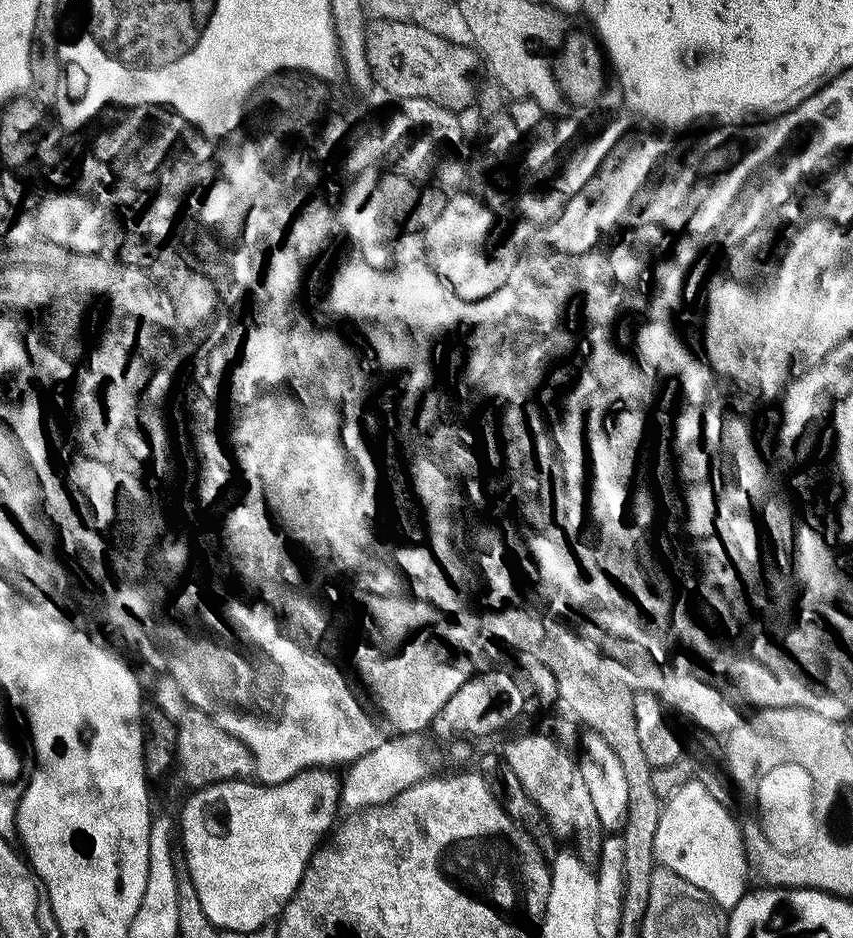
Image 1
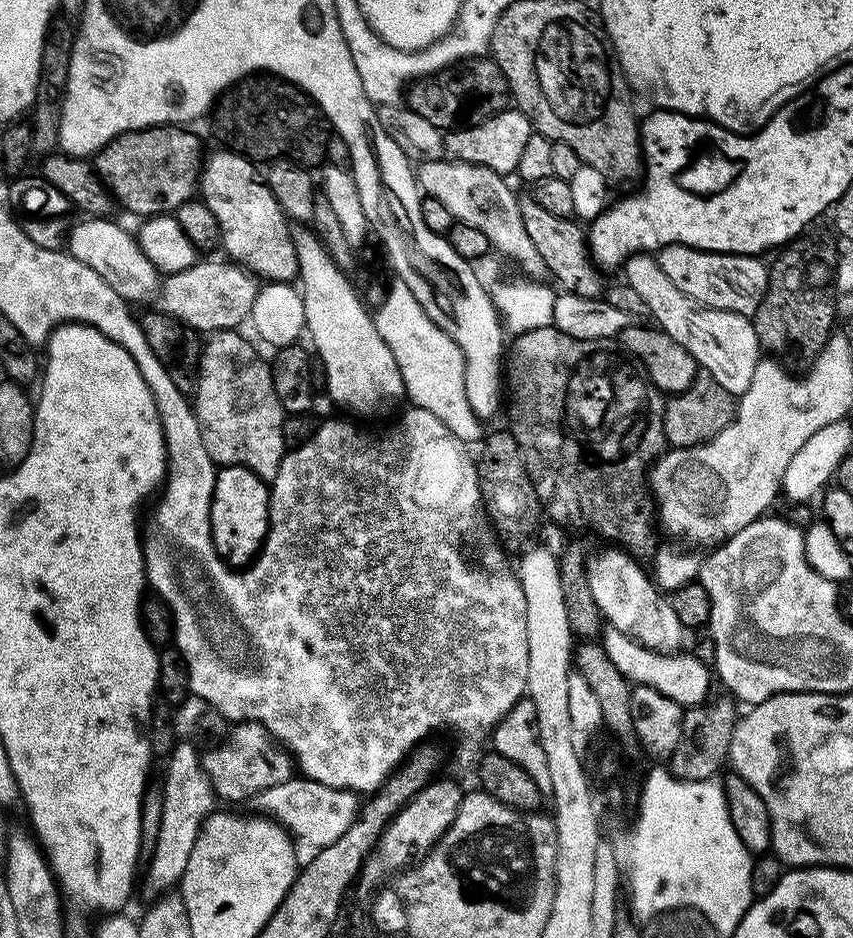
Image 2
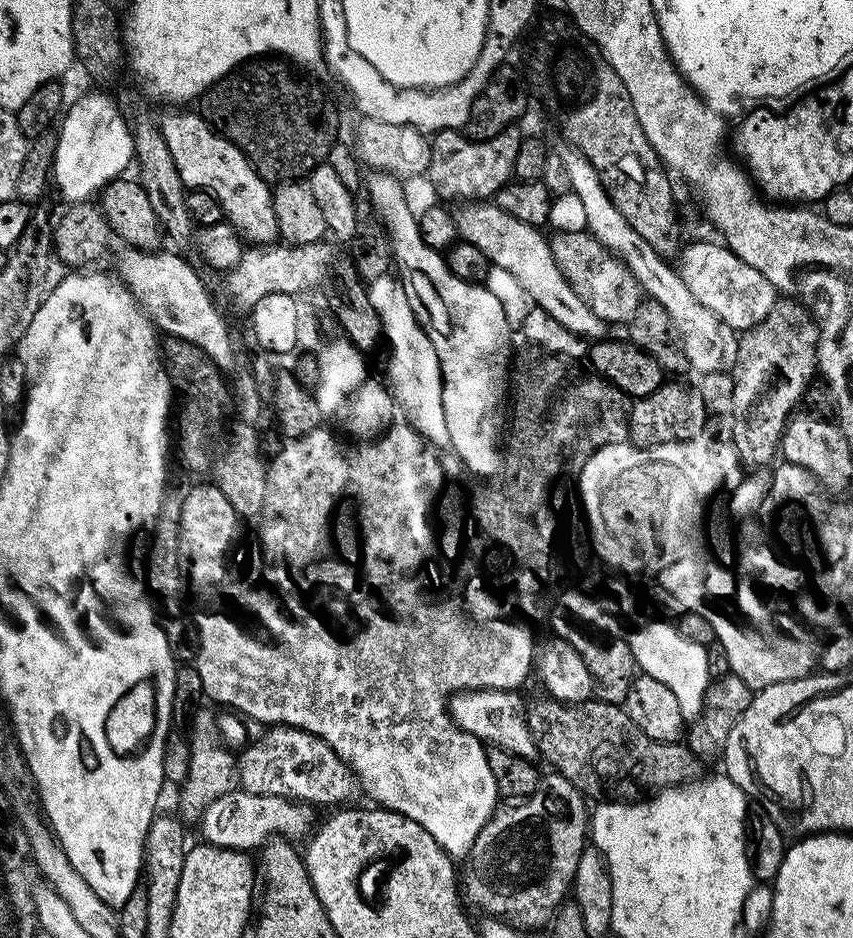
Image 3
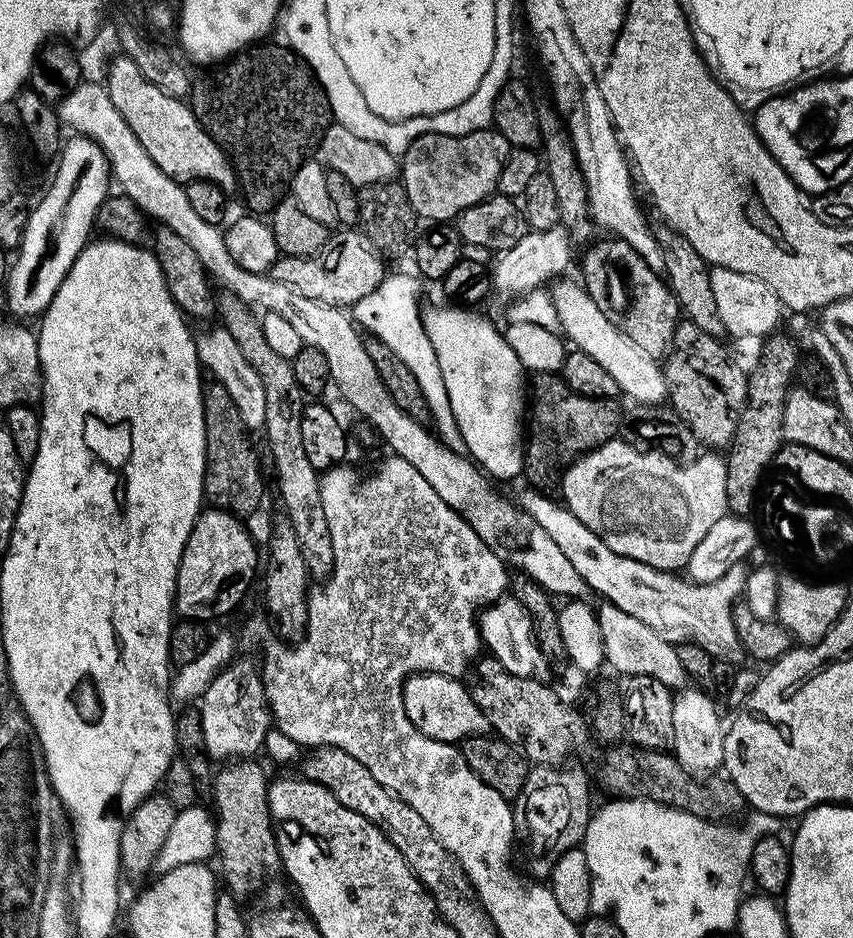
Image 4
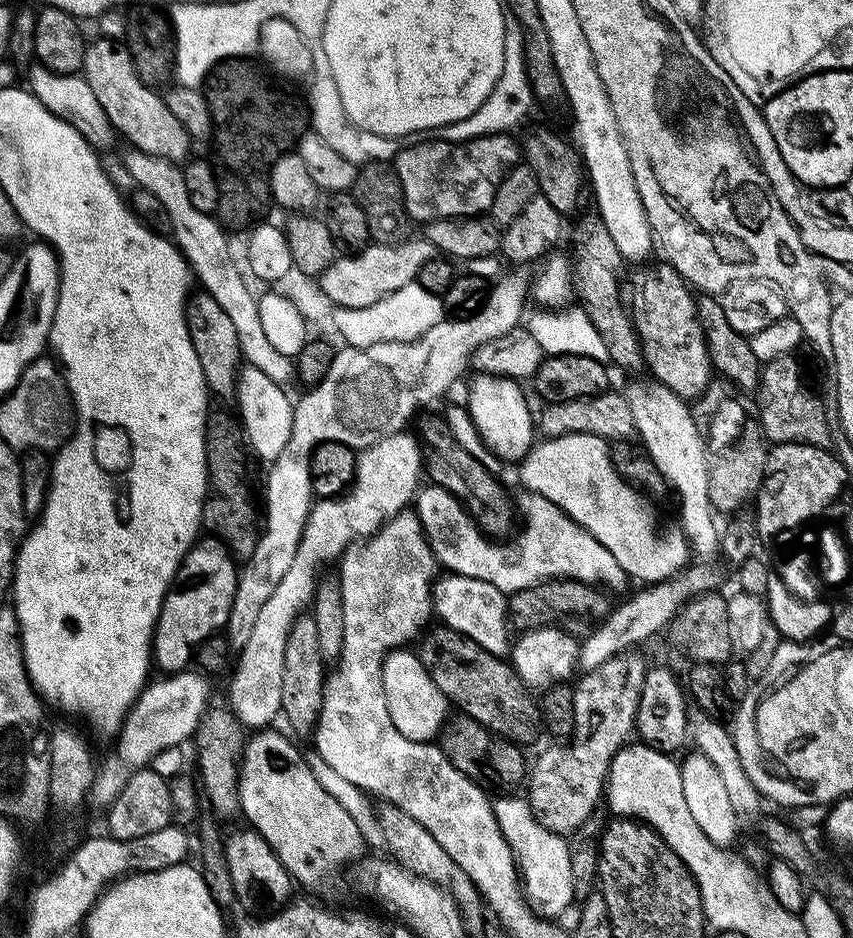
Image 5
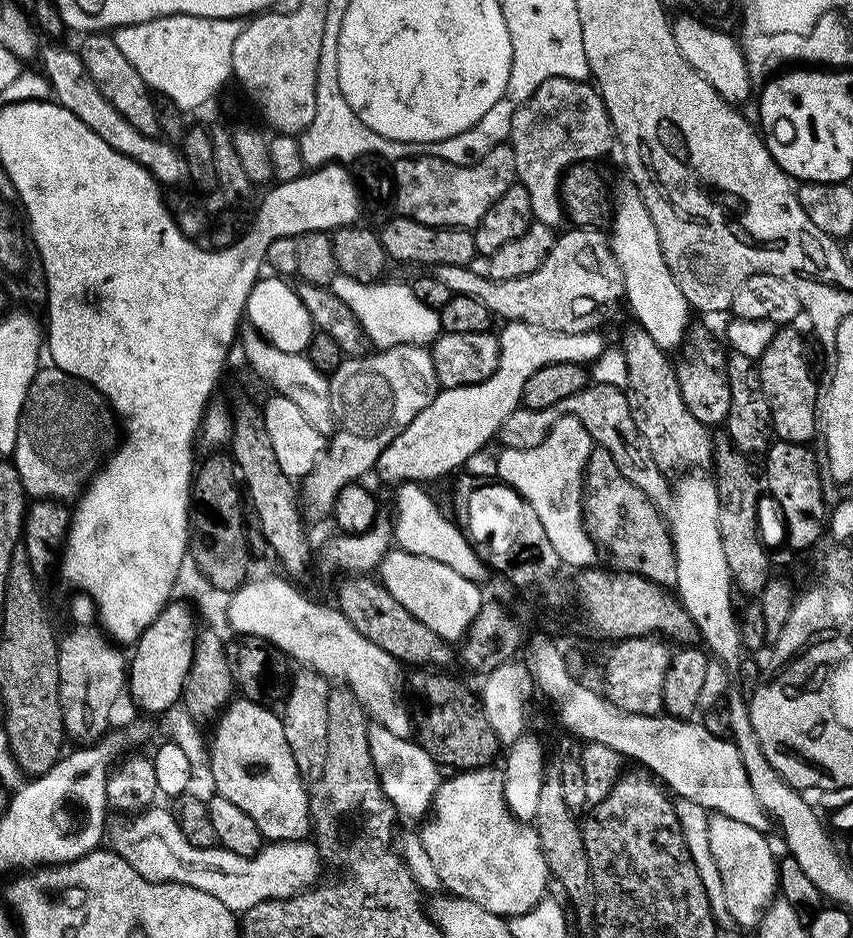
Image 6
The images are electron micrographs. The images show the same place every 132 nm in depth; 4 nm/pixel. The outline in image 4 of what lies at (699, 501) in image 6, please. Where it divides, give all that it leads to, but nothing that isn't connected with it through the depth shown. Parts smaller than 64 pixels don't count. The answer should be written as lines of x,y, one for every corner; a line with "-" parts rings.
560,278
551,285
550,293
553,305
557,308
559,327
563,335
572,339
579,351
590,354
598,366
603,366
614,382
618,382
621,393
640,406
660,406
665,403
668,395
668,387
664,381
664,370
661,361
657,357
646,354
642,346
635,344
626,334
602,310
598,310
598,302
590,298
590,294
584,289
583,283

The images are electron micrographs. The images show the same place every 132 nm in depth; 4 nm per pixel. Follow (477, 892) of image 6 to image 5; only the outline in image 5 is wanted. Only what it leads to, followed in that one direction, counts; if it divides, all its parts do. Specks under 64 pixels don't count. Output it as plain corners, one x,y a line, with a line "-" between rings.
504,794
500,801
496,800
492,805
492,810
496,815
496,822
504,835
504,841
510,846
512,857
516,859
519,879
522,881
522,891
524,899
529,908
537,916
545,918
558,918
561,912
573,907
572,896
572,876
570,854
568,853
568,840
559,836
557,832
546,830
536,820
536,815
532,812
532,807
527,799
520,800
516,794

